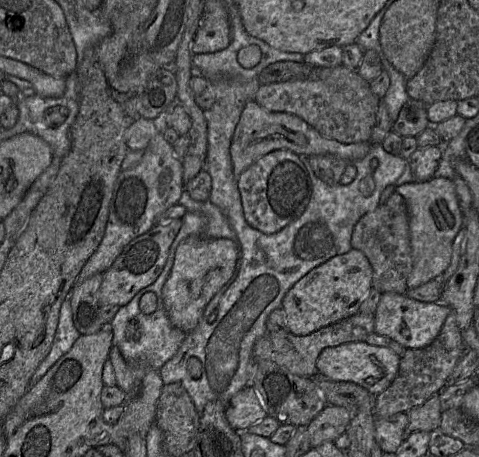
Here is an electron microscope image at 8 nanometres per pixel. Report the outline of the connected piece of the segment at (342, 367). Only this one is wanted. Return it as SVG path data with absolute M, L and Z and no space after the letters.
M349 342L323 349L317 359L318 375L336 382L352 382L368 390L373 396L385 391L399 370L400 356L386 347L366 342Z

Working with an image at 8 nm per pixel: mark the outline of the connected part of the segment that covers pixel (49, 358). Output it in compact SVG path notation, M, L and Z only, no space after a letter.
M70 295L66 297L59 314L59 322L54 336L51 350L39 364L32 379L31 385L38 381L65 353L67 353L79 338L81 333L73 323Z

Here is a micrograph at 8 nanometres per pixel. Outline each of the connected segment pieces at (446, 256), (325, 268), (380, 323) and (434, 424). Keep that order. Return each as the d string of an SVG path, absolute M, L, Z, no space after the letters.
M433 177L424 182L413 181L395 186L395 192L405 199L409 217L409 236L412 249L412 271L407 289L417 288L433 279L440 279L452 259L452 244L463 227L454 182L445 177Z
M352 248L310 270L298 280L283 298L288 331L306 336L359 312L359 307L372 288L372 267L363 252Z
M386 292L380 297L374 312L374 332L398 342L406 349L424 348L438 336L450 312L452 309L441 301L421 302L408 297L406 294Z
M439 393L434 394L423 404L412 408L407 412L409 422L406 428L406 436L421 431L431 434L438 433L441 412Z

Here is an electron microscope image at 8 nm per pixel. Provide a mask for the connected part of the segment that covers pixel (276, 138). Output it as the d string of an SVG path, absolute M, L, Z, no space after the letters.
M255 100L248 102L241 114L233 134L230 156L236 178L262 156L274 151L287 149L297 155L330 154L353 163L366 156L371 142L344 144L321 135L300 117L285 112L270 112L261 107Z

